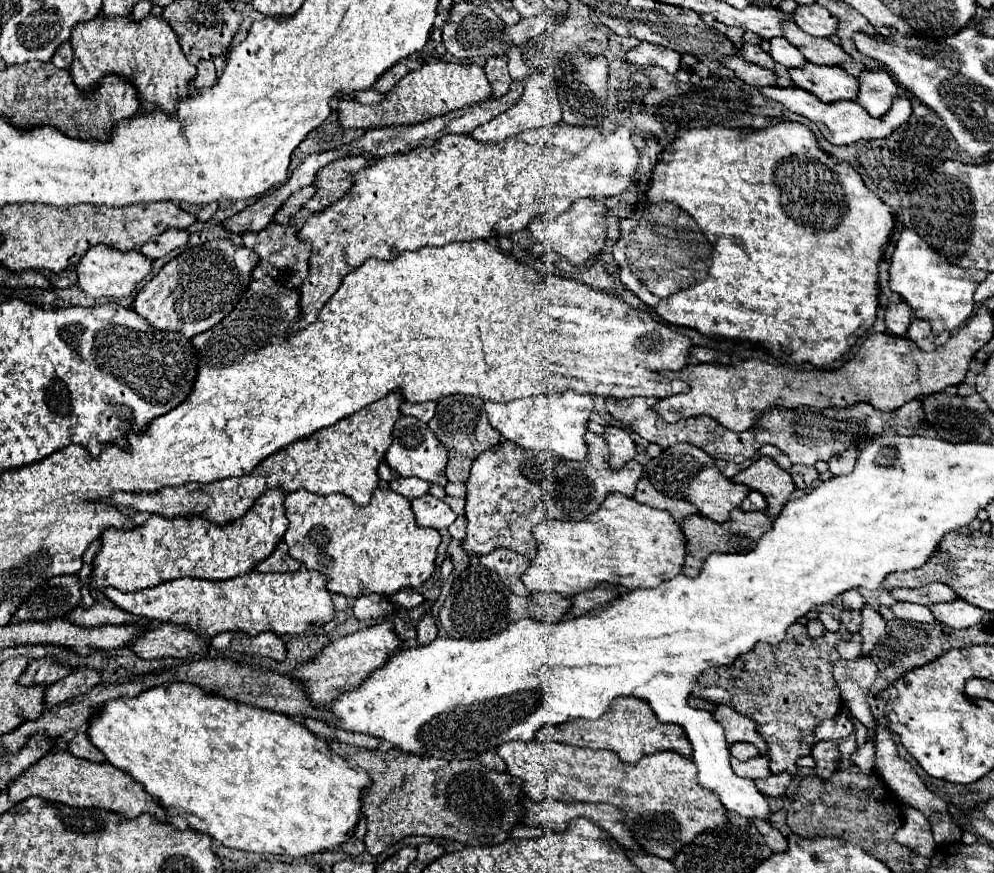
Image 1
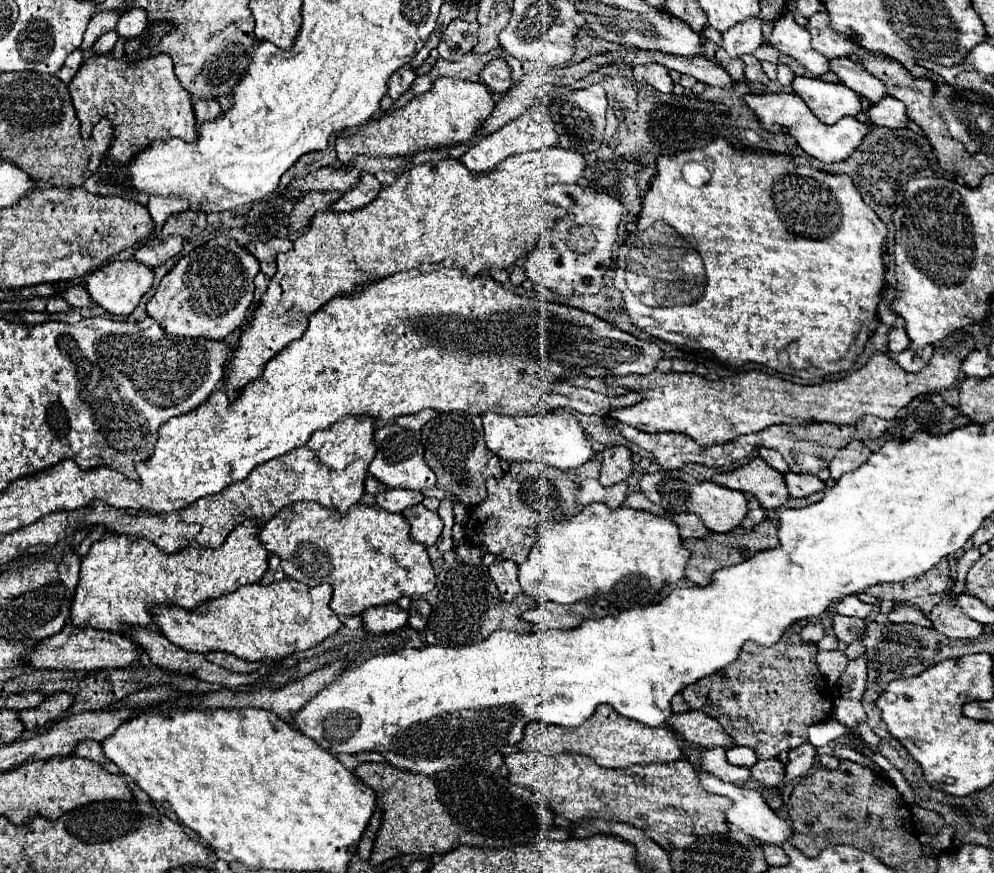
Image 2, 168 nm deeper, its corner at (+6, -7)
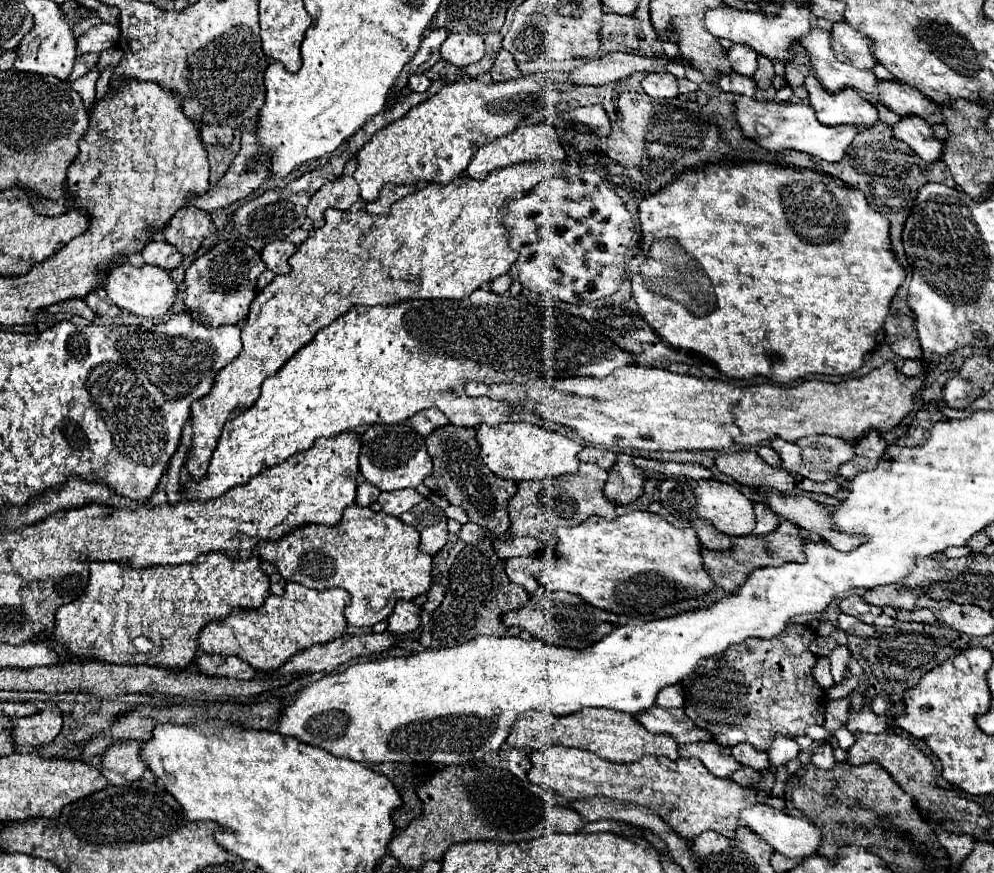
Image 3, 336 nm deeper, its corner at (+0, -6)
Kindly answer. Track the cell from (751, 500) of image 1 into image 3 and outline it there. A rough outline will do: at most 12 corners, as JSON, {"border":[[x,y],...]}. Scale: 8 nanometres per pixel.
{"border":[[754,503],[756,535],[778,527],[778,517],[764,503]]}

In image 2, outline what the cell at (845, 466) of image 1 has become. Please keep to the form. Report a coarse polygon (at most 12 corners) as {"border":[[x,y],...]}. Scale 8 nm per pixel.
{"border":[[850,442],[830,462],[834,480],[870,456],[864,442]]}

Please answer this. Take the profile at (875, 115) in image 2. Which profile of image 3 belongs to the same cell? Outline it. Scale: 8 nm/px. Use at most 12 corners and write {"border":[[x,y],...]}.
{"border":[[904,115],[890,129],[924,161],[940,159],[942,141],[924,119]]}

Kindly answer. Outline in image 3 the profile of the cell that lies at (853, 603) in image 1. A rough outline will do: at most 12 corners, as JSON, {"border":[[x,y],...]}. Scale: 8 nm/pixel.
{"border":[[860,595],[842,599],[840,609],[864,623],[874,623],[880,607]]}

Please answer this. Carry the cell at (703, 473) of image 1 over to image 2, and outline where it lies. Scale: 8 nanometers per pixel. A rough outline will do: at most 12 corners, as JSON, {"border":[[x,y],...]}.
{"border":[[682,470],[644,474],[640,488],[668,512],[732,532],[746,496]]}

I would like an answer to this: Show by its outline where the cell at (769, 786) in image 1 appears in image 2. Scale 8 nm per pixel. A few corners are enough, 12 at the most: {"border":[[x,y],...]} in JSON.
{"border":[[778,758],[758,760],[752,778],[764,786],[778,786],[784,764]]}

